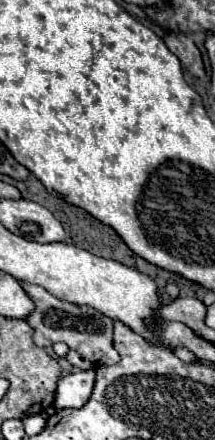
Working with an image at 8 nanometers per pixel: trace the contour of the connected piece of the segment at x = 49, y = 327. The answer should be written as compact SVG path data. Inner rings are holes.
M19 280L19 284L23 286L23 290L29 294L29 298L35 304L33 312L25 318L25 322L33 328L33 342L37 346L45 348L45 346L53 346L55 342L65 342L71 350L77 350L95 366L105 366L105 364L109 366L119 362L119 354L113 348L113 320L109 316L95 312L95 308L77 306L77 304L59 300L41 286L33 286L23 280Z

